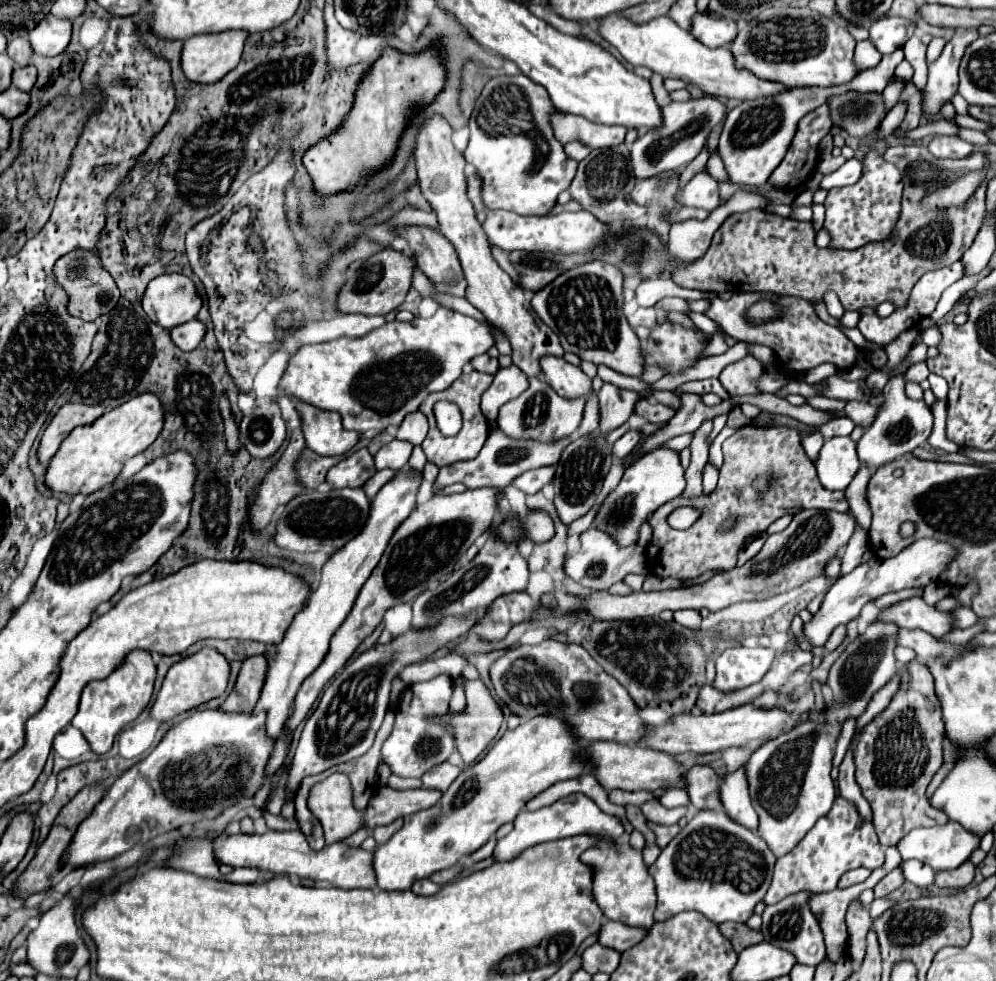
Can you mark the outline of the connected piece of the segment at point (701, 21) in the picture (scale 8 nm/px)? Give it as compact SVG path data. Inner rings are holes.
M696 13L692 23L692 35L706 47L724 47L736 39L738 25L728 17L718 17L714 13Z

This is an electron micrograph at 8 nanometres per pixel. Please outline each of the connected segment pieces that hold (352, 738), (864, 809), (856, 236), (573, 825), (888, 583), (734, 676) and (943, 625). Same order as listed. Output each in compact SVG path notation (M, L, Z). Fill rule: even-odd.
M478 611L478 613L472 613L464 619L458 619L458 617L448 617L446 621L442 621L436 629L426 629L426 631L408 631L396 639L392 639L388 645L382 645L382 647L372 647L368 649L366 653L358 655L352 663L348 663L340 673L336 673L334 681L324 689L322 697L320 697L320 703L318 707L314 709L314 713L308 717L306 725L304 725L304 731L300 735L300 741L298 741L298 747L296 747L296 753L294 753L294 759L292 759L292 765L290 765L290 771L288 771L288 781L286 781L286 801L292 801L298 787L300 787L300 781L308 775L318 775L334 765L340 765L340 763L346 763L346 761L352 761L360 755L364 755L372 743L374 743L374 735L376 731L380 729L382 721L384 721L384 715L386 715L386 709L388 709L388 693L390 693L390 681L410 663L418 663L422 659L426 659L428 655L432 655L438 647L462 637L474 623L476 619L484 613Z
M848 747L846 751L846 757L842 759L840 763L840 773L838 773L838 791L842 797L850 799L856 803L856 807L860 809L860 815L864 819L868 819L872 815L872 809L868 805L868 801L864 799L864 795L860 793L860 787L856 785L856 779L854 779L854 757L852 757L852 747Z
M868 153L864 159L864 173L858 183L828 191L828 197L824 201L826 207L824 227L832 235L830 247L858 249L870 241L886 239L898 219L900 199L902 199L900 171L894 165L886 163L878 153Z
M572 793L538 811L520 811L518 817L514 819L514 829L506 837L498 839L492 857L494 857L494 861L512 861L524 849L530 849L532 845L540 845L544 841L556 841L556 839L564 839L564 837L572 837L572 835L582 835L582 833L602 835L602 837L614 839L614 841L622 841L626 835L624 825L620 825L620 817L612 817L612 815L604 813L590 797L586 797L582 793Z
M920 539L920 541L914 541L910 547L906 547L904 551L900 551L896 557L890 557L890 559L872 557L868 563L858 565L852 573L840 577L830 587L830 591L826 593L826 597L820 605L820 611L812 617L812 621L804 623L804 627L802 627L804 639L812 645L812 649L822 647L828 641L834 627L846 625L854 617L860 615L862 605L866 605L868 601L876 599L888 591L900 591L906 587L926 587L928 583L936 581L940 571L944 571L944 567L954 559L954 555L956 555L956 551L944 541Z
M764 647L726 649L716 659L714 687L722 691L744 689L764 677L774 657L776 657L774 649L764 649Z
M912 597L898 601L886 609L880 611L876 621L888 621L898 627L906 629L924 629L934 637L942 637L948 633L950 627L950 615L946 611L936 611L934 607L926 605L922 597Z

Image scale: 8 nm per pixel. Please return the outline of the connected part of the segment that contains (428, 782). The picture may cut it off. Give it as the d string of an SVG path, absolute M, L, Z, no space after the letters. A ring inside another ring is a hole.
M444 761L444 763L436 765L434 769L430 769L428 773L424 773L422 783L428 789L440 789L440 791L444 791L444 789L448 789L448 785L452 785L452 781L458 775L460 775L460 767L454 767L448 761Z

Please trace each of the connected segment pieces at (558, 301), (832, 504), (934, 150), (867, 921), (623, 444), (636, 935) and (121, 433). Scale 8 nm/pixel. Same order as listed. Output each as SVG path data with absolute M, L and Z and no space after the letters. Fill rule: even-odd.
M602 261L576 265L570 271L564 271L562 277L556 277L556 281L552 281L548 287L536 291L532 297L532 309L550 329L554 329L554 333L560 337L564 351L576 353L580 359L592 361L594 365L604 363L622 375L638 377L642 373L644 359L640 355L640 341L622 313L622 273L616 267Z
M744 425L740 427L732 437L728 437L722 443L722 451L724 451L724 465L720 469L720 481L718 487L714 489L712 495L700 495L694 499L682 499L676 497L668 503L664 503L660 509L656 509L656 513L650 517L650 525L654 529L654 537L646 549L648 553L648 567L654 575L658 577L676 577L680 581L686 579L694 579L710 569L732 569L736 565L736 555L742 549L742 543L768 529L768 525L772 521L776 521L778 517L784 515L784 509L788 513L798 513L800 509L832 509L832 511L842 511L848 513L848 501L844 497L844 491L828 491L820 485L818 477L816 477L816 467L814 463L808 459L808 455L804 453L802 445L800 445L800 435L794 429L788 427L760 427L760 425ZM678 507L696 507L700 511L698 521L688 527L686 531L676 531L668 525L666 517L678 509ZM726 517L734 517L736 523L732 529L722 531L722 523L726 521Z
M948 135L934 137L928 149L938 159L964 159L974 153L974 145L962 141L960 137L948 137Z
M852 901L848 915L846 915L846 925L848 925L848 941L850 941L850 957L852 961L860 963L864 953L866 953L866 933L872 925L872 919L868 915L866 907L860 907L856 901Z
M630 429L624 437L620 437L620 439L614 443L614 447L612 447L614 457L616 457L616 459L624 459L624 457L638 445L640 437L642 437L642 431L640 431L640 429Z
M608 921L598 931L598 943L622 953L622 951L630 949L632 945L636 945L638 941L642 941L644 935L646 935L644 929L628 927L628 925L622 925L618 921Z
M142 393L128 403L106 411L94 423L76 427L52 457L46 471L46 487L52 493L80 493L88 497L90 493L112 483L120 473L126 457L134 457L154 443L154 439L162 431L162 417L164 413L158 397L154 397L152 393Z

